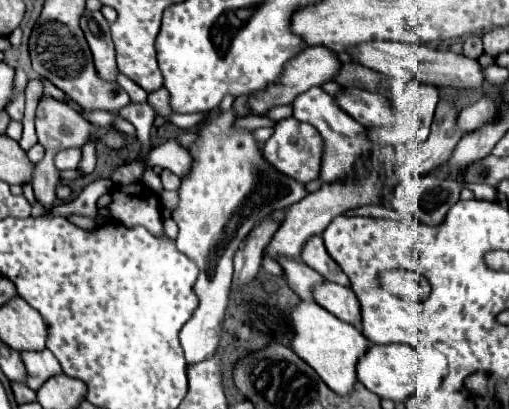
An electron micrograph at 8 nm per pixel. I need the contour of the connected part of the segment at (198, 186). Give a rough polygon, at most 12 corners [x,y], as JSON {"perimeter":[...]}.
{"perimeter":[[227,110],[189,148],[175,246],[201,270],[187,364],[221,342],[241,240],[309,194]]}

